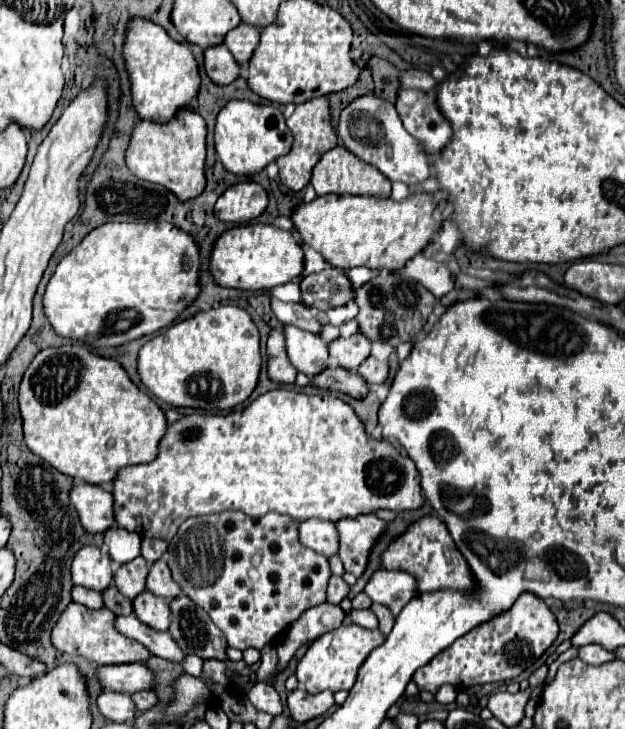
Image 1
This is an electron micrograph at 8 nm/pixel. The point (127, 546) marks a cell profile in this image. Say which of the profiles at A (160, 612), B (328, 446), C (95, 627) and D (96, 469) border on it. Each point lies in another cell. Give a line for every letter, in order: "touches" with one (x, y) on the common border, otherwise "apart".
A: apart
B: touches (129, 530)
C: apart
D: apart

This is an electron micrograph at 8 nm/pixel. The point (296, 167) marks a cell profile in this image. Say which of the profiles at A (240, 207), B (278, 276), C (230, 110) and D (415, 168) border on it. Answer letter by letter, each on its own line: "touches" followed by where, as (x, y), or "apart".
A: apart
B: apart
C: touches (292, 143)
D: touches (337, 135)

